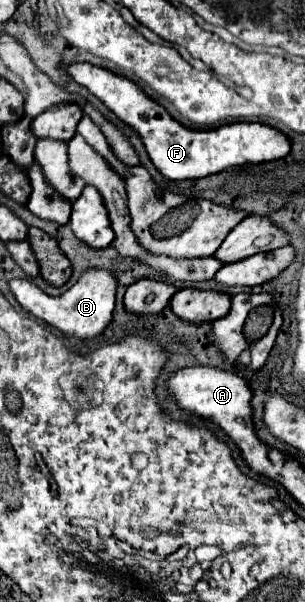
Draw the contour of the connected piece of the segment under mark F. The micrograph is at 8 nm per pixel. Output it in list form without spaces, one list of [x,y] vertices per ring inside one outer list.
[[[69,64],[65,72],[83,88],[87,88],[93,96],[97,96],[119,120],[123,120],[131,130],[135,130],[147,150],[153,166],[173,182],[179,180],[199,180],[205,176],[219,174],[233,166],[245,164],[261,164],[287,156],[289,140],[271,126],[257,122],[235,122],[225,124],[215,130],[189,130],[181,126],[177,120],[169,116],[169,112],[149,100],[139,86],[129,82],[127,78],[115,76],[109,70],[97,68],[93,64]]]

